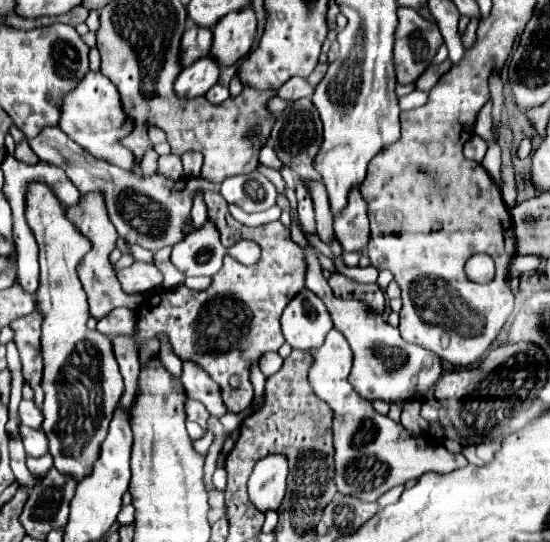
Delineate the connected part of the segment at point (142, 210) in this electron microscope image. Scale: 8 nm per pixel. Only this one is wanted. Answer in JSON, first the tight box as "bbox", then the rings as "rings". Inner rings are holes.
{"bbox":[29,128,203,252],"rings":[[[59,128],[41,130],[39,136],[29,140],[29,146],[39,156],[41,162],[51,162],[63,168],[81,194],[101,192],[105,198],[109,220],[113,222],[113,226],[117,228],[117,234],[125,242],[157,252],[159,248],[175,246],[187,236],[187,232],[183,232],[183,224],[191,226],[191,206],[193,206],[191,194],[197,188],[201,188],[201,182],[203,182],[201,178],[167,180],[161,174],[153,174],[149,178],[143,178],[143,174],[139,172],[127,174],[125,170],[119,170],[117,166],[91,158],[91,154],[75,146],[75,142],[71,142]]]}

